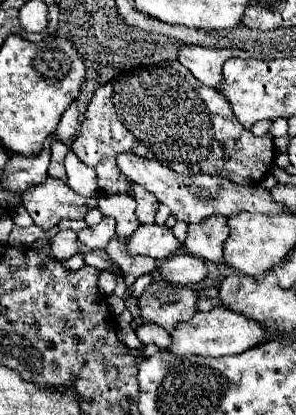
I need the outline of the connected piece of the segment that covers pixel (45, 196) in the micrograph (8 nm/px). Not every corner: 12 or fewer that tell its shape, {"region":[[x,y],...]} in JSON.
{"region":[[48,179],[22,193],[22,205],[46,231],[84,219],[98,199]]}

